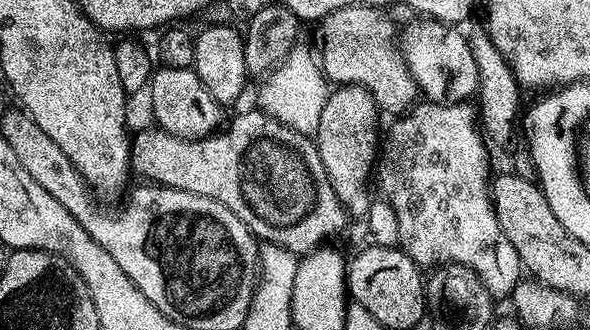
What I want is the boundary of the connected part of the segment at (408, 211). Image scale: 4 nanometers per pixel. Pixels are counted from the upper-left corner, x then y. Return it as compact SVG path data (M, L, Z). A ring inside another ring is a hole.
M422 100L411 106L405 114L395 117L391 121L394 123L391 124L390 131L387 134L385 131L384 141L381 143L380 153L377 155L376 180L378 178L378 186L382 189L381 197L392 208L396 208L396 218L400 220L400 240L398 241L398 246L419 268L433 268L442 265L444 262L464 264L468 268L472 268L472 272L476 272L476 276L480 276L484 288L488 288L488 292L495 300L502 300L505 294L506 297L513 295L515 288L518 287L518 283L523 281L524 267L520 256L516 256L516 248L512 248L508 236L504 236L504 228L500 226L500 220L496 218L494 199L490 197L492 173L490 174L490 154L486 151L488 142L482 133L480 118L476 113L475 107L473 110L472 107L466 105L465 101Z

